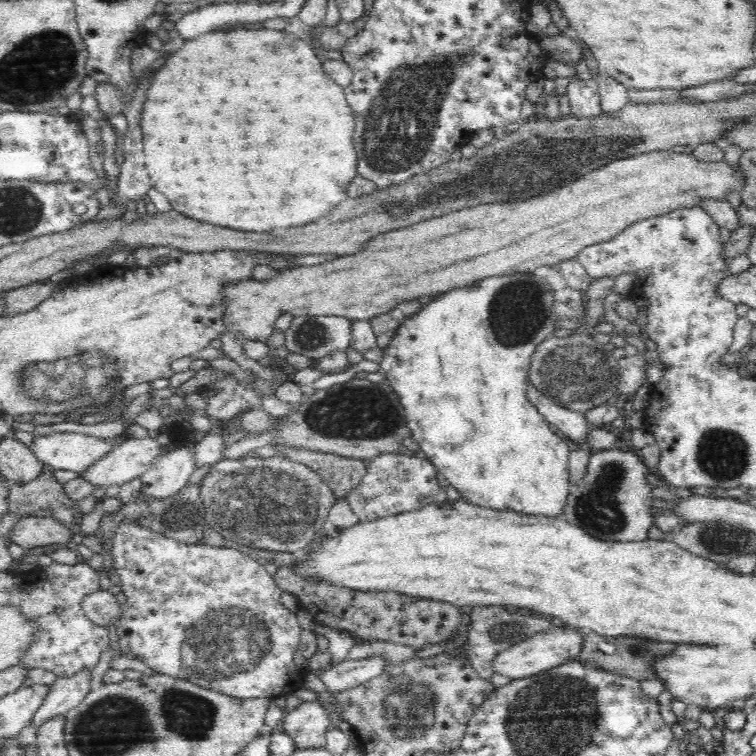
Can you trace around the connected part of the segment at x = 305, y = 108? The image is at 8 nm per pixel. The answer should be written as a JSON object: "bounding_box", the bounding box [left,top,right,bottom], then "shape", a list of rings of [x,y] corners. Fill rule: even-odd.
{"bounding_box":[142,26,358,232],"shape":[[[239,26],[240,30],[230,30],[230,32],[210,32],[210,34],[202,34],[198,36],[198,40],[190,40],[182,50],[176,52],[174,58],[170,58],[166,62],[164,68],[160,68],[160,72],[155,79],[150,92],[150,100],[148,106],[144,110],[144,120],[142,120],[142,128],[144,128],[144,150],[146,150],[146,164],[150,170],[150,178],[152,186],[156,186],[162,194],[166,194],[170,201],[172,209],[185,214],[190,218],[198,218],[198,220],[206,220],[210,224],[218,224],[218,226],[226,226],[226,228],[236,228],[236,230],[246,230],[246,232],[272,232],[274,228],[292,228],[292,226],[304,226],[304,224],[312,224],[320,218],[325,218],[334,214],[346,200],[348,200],[348,188],[352,184],[352,180],[358,176],[358,156],[355,146],[355,130],[356,119],[354,109],[350,106],[347,94],[344,88],[341,88],[332,78],[324,71],[324,59],[319,57],[308,42],[304,42],[300,37],[294,34],[286,34],[286,32],[278,30],[267,30],[262,28],[254,28],[254,30],[246,30],[243,26]]]}

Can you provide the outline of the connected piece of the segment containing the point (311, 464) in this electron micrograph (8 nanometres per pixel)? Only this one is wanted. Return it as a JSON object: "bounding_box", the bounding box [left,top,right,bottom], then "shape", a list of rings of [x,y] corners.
{"bounding_box":[278,448,368,500],"shape":[[[278,448],[284,458],[315,470],[332,490],[337,500],[347,500],[368,476],[368,462],[337,457],[334,454],[309,453],[298,449]]]}

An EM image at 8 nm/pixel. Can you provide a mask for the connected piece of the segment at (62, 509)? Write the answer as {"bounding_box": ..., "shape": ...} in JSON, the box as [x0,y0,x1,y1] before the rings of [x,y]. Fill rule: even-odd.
{"bounding_box":[8,474,79,533],"shape":[[[48,474],[40,481],[21,486],[14,482],[8,482],[8,511],[15,514],[52,517],[62,520],[75,533],[79,532],[79,526],[74,524],[72,506],[74,502],[66,498],[63,486],[56,484]]]}

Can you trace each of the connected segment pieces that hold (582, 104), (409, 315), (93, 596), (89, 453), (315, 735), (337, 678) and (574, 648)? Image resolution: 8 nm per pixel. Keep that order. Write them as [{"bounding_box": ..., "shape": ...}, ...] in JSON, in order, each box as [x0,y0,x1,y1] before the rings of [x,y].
[{"bounding_box":[567,80,602,118],"shape":[[[572,80],[567,85],[571,116],[578,118],[597,117],[602,112],[602,97],[598,85],[592,80]]]},{"bounding_box":[370,300,426,349],"shape":[[[418,300],[398,306],[391,313],[371,318],[370,322],[378,337],[378,346],[384,349],[392,345],[392,342],[395,342],[396,337],[399,336],[400,329],[403,328],[404,324],[411,321],[412,318],[416,318],[425,308],[426,301]]]},{"bounding_box":[81,589,120,626],"shape":[[[96,589],[81,598],[81,607],[86,617],[99,626],[108,626],[117,620],[120,605],[115,595],[106,589]]]},{"bounding_box":[29,433,115,472],"shape":[[[50,433],[34,436],[29,449],[44,465],[52,470],[84,472],[114,448],[115,438],[100,439],[80,433]]]},{"bounding_box":[280,698,330,748],"shape":[[[320,698],[302,701],[294,710],[287,712],[280,724],[294,739],[296,748],[317,747],[326,745],[328,725],[330,725],[330,707]]]},{"bounding_box":[319,654,388,692],"shape":[[[376,654],[360,660],[344,660],[335,663],[323,671],[319,671],[319,677],[323,680],[331,692],[352,688],[360,683],[368,682],[384,674],[388,660],[384,654]]]},{"bounding_box":[494,622,587,680],"shape":[[[555,622],[548,630],[536,632],[536,634],[532,634],[532,637],[528,636],[517,642],[515,646],[502,650],[494,660],[494,670],[513,680],[538,676],[554,670],[558,666],[570,664],[582,652],[586,640],[587,632],[585,630],[572,629]]]}]

